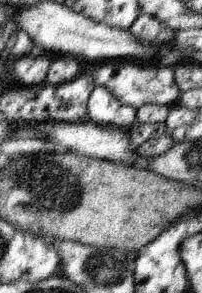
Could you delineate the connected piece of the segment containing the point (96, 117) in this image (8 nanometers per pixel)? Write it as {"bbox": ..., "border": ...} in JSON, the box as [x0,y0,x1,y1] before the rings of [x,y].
{"bbox":[87,85,135,130],"border":[[[93,85],[87,103],[87,119],[97,125],[128,130],[135,122],[135,108],[122,104],[102,85]]]}

